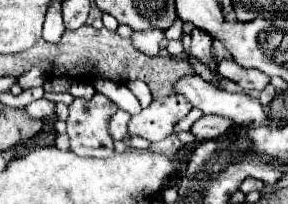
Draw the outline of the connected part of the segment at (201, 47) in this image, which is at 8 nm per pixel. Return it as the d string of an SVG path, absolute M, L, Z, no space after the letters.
M194 28L190 37L192 37L192 43L190 43L190 49L188 49L186 57L188 55L196 55L200 61L210 65L210 45L212 45L212 39L208 37L208 33Z

